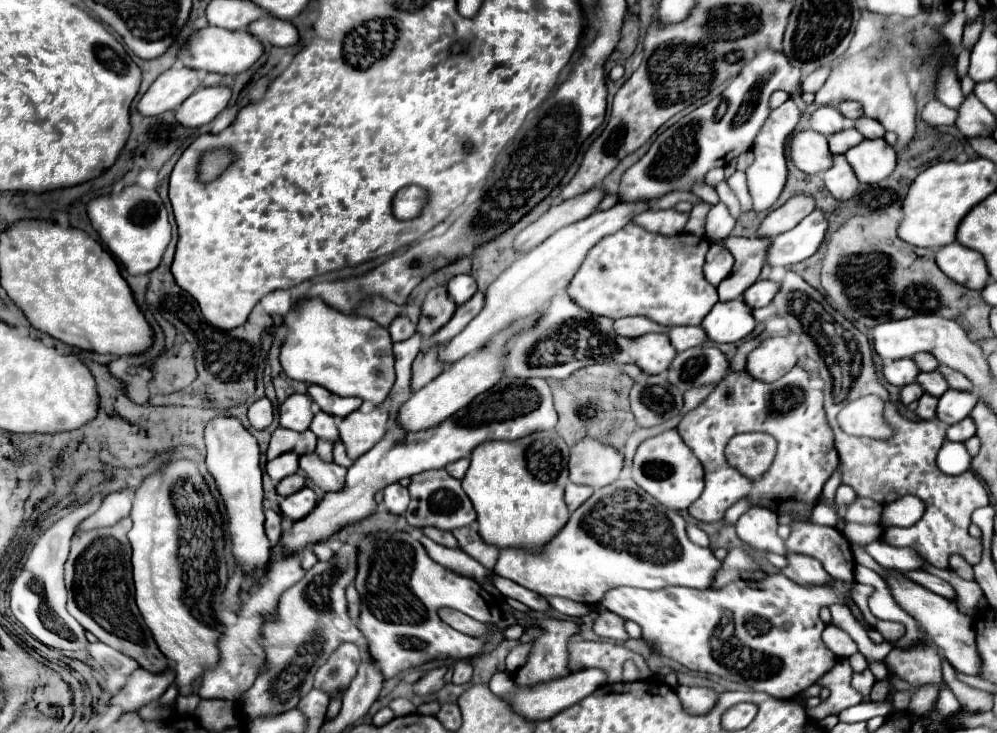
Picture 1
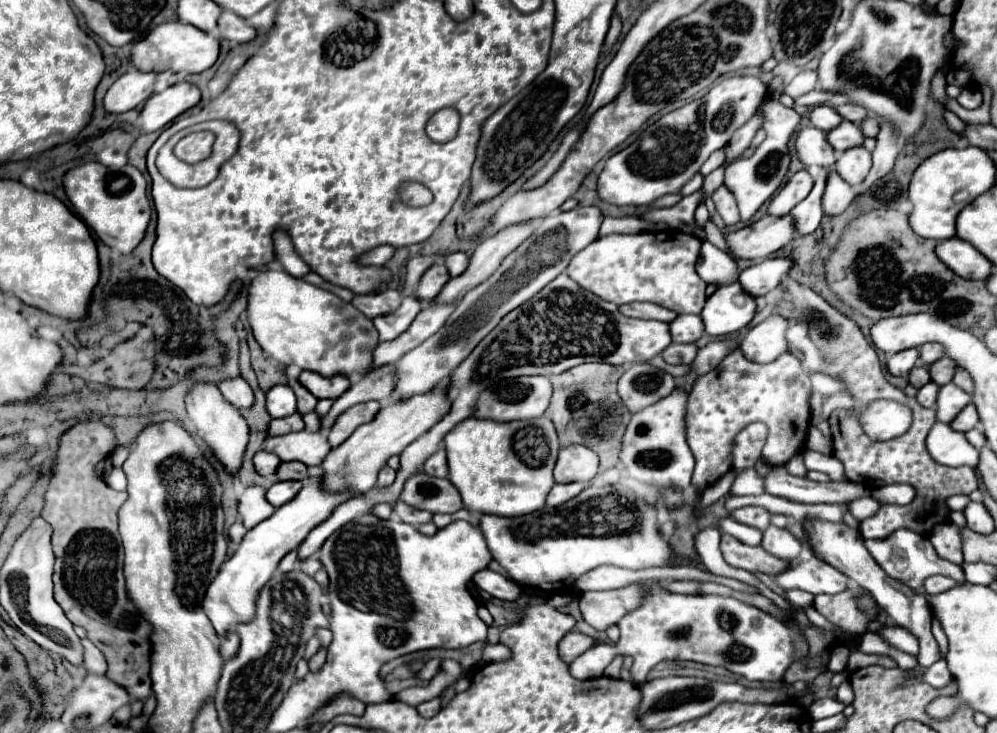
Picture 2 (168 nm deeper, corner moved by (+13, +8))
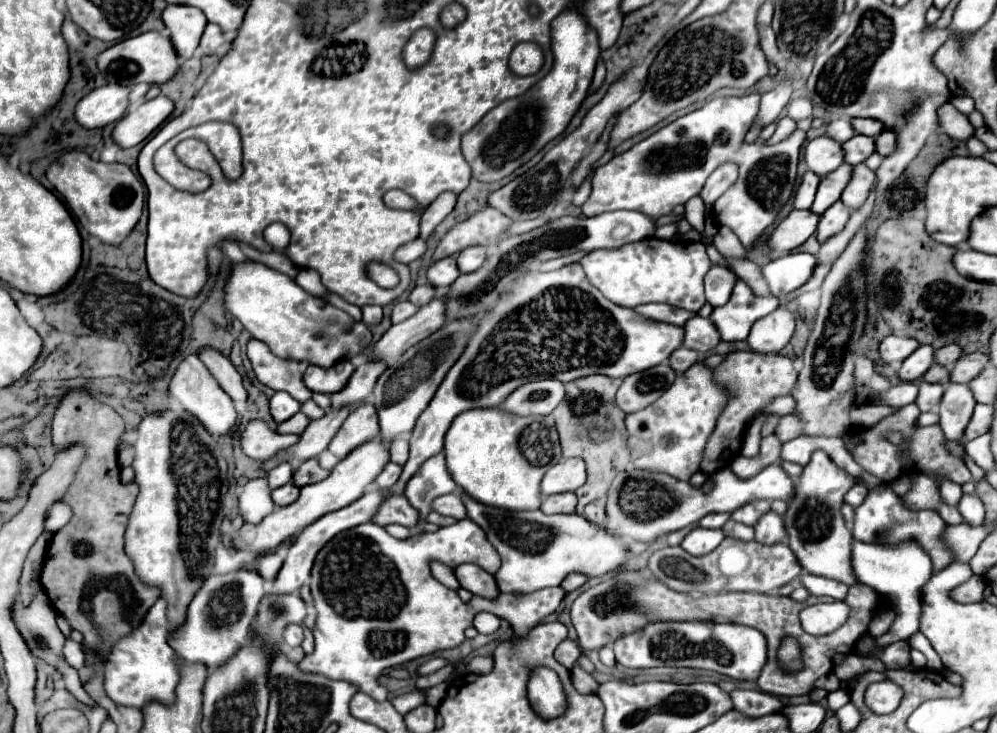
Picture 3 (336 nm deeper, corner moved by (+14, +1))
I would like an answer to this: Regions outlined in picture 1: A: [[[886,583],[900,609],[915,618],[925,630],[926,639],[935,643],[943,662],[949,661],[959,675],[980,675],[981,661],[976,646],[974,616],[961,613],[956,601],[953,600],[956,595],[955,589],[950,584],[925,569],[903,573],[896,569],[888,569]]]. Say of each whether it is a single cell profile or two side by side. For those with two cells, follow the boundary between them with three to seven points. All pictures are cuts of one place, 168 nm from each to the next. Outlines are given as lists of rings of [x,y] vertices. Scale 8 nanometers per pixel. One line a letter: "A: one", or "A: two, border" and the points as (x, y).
A: two, border (901, 573), (934, 593), (952, 599)

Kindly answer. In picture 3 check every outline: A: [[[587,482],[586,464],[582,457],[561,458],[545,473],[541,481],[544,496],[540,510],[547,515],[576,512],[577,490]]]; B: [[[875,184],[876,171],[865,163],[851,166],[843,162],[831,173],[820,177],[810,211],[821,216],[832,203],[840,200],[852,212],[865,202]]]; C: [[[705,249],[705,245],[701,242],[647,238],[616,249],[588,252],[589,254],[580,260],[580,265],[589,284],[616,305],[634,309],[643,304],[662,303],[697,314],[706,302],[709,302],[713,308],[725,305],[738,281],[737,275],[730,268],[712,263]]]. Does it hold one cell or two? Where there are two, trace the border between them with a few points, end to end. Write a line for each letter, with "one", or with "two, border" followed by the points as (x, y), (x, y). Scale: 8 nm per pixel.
A: two, border (575, 492), (566, 491), (549, 494), (544, 497)
B: two, border (853, 166), (848, 181), (840, 193), (840, 199)
C: two, border (712, 263), (703, 277), (703, 292), (706, 301)

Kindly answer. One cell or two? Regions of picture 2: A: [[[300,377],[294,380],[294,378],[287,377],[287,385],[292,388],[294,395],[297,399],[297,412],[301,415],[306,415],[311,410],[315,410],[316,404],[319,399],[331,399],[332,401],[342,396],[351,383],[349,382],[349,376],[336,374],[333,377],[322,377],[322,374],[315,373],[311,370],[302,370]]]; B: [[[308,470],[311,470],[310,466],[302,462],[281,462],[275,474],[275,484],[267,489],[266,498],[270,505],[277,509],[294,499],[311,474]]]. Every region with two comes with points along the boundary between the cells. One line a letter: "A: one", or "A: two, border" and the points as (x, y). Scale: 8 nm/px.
A: two, border (297, 378), (307, 389), (318, 399)
B: two, border (276, 480), (290, 480), (304, 481)

